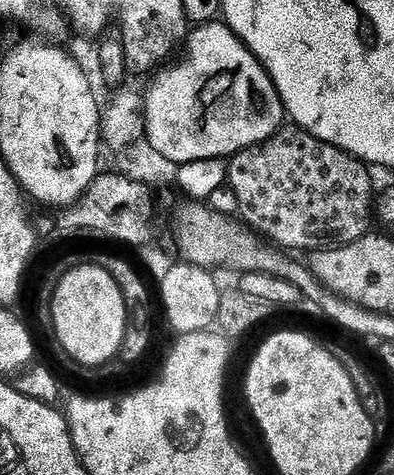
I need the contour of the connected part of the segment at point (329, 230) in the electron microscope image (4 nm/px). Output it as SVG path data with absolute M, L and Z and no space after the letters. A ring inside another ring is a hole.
M299 127L290 129L278 133L257 148L243 149L227 162L226 185L236 196L244 225L261 238L269 237L273 242L268 241L273 246L284 251L337 249L368 236L374 225L373 170L363 161L350 156L346 150L320 141L312 133L305 133Z

